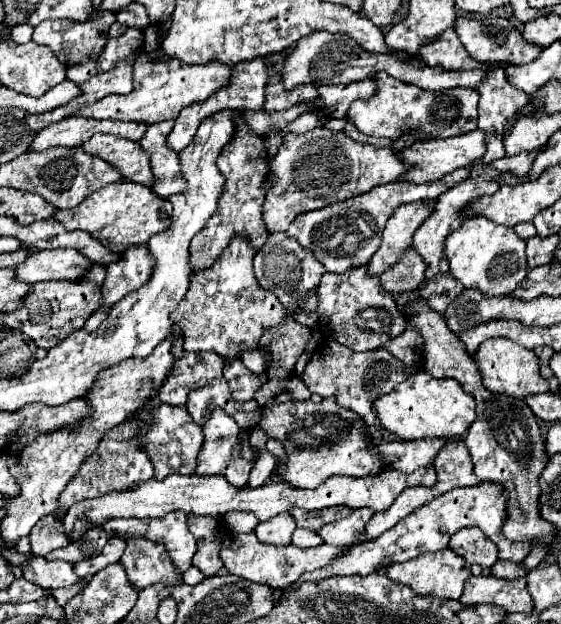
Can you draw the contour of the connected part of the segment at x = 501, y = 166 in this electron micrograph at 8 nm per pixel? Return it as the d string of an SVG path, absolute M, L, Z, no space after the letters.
M541 148L531 150L531 152L521 152L521 154L511 156L511 158L505 156L505 158L497 160L497 162L493 162L493 168L499 170L501 174L509 172L509 174L513 174L517 178L523 178L523 176L529 174L529 170L531 170L531 166L533 166L533 162L535 162L539 152L541 152Z

